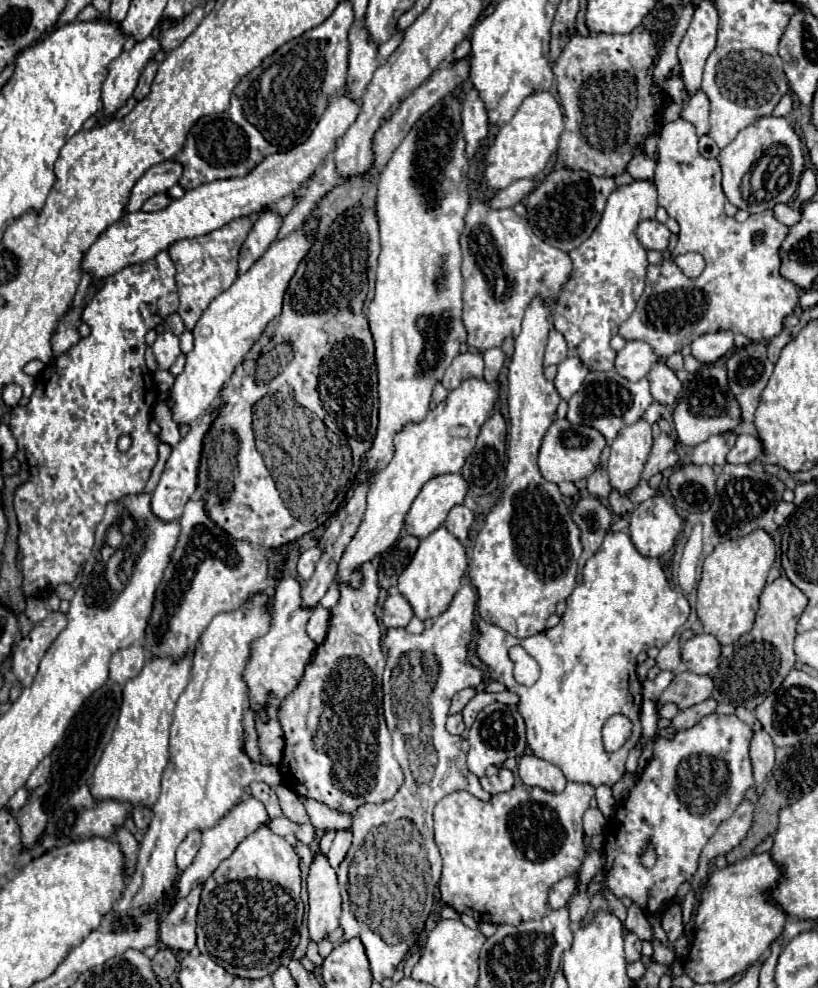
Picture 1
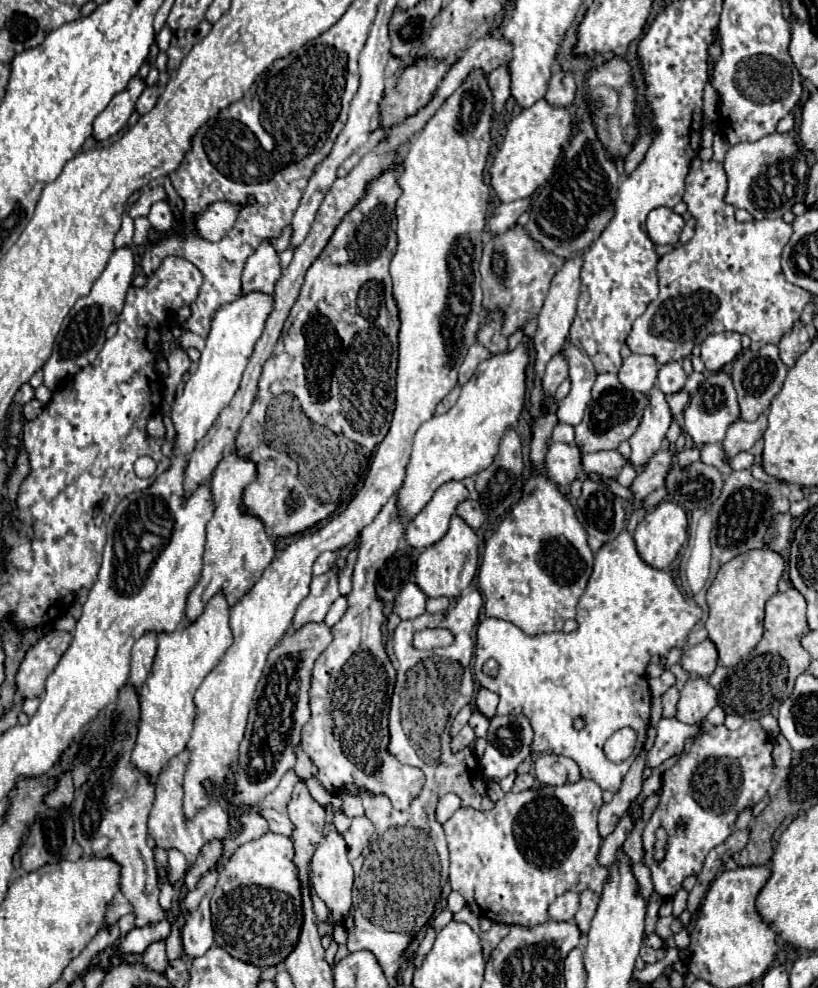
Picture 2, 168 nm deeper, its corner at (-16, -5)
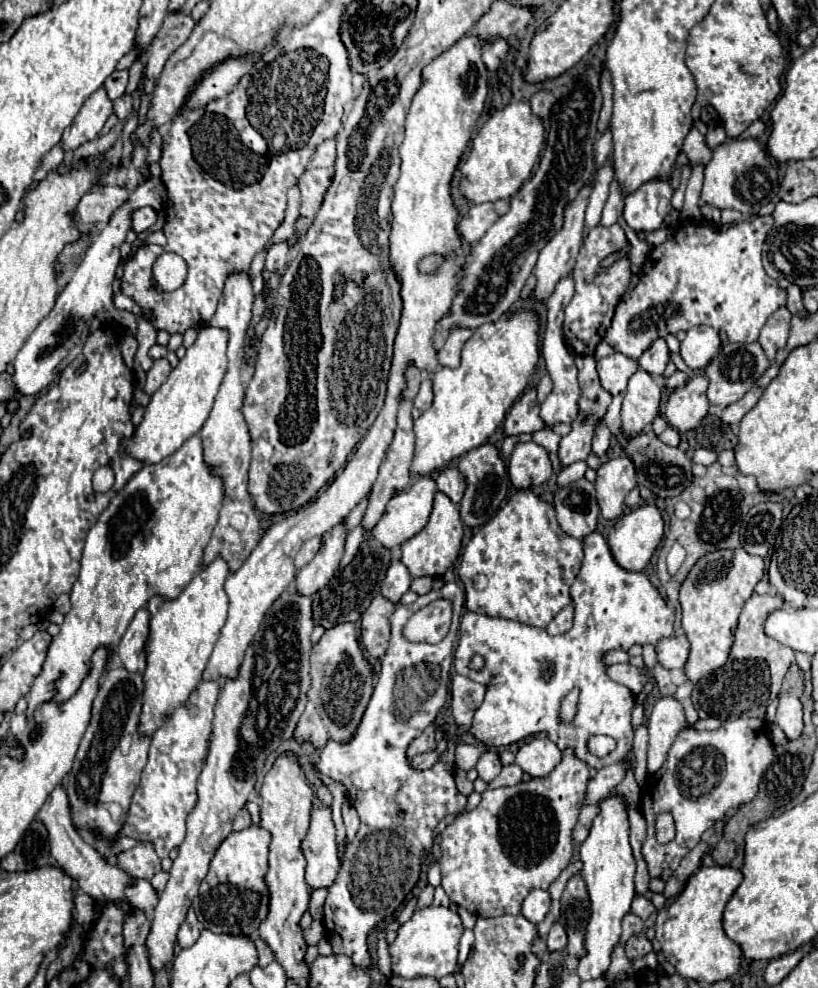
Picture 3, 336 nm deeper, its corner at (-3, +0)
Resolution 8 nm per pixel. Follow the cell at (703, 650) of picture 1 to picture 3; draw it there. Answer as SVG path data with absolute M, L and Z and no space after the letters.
M673 636L673 638L663 638L655 644L655 654L657 662L667 668L683 668L689 656L689 640L685 636Z

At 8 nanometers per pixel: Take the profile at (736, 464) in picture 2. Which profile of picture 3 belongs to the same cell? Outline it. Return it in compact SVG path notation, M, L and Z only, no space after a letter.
M699 448L693 452L693 462L699 462L699 464L713 464L717 460L717 454L713 450L705 450L705 448Z

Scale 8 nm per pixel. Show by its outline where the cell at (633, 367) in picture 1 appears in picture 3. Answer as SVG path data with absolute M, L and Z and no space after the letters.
M615 352L597 362L597 374L601 378L601 386L611 394L623 394L627 388L627 380L637 372L637 362Z

